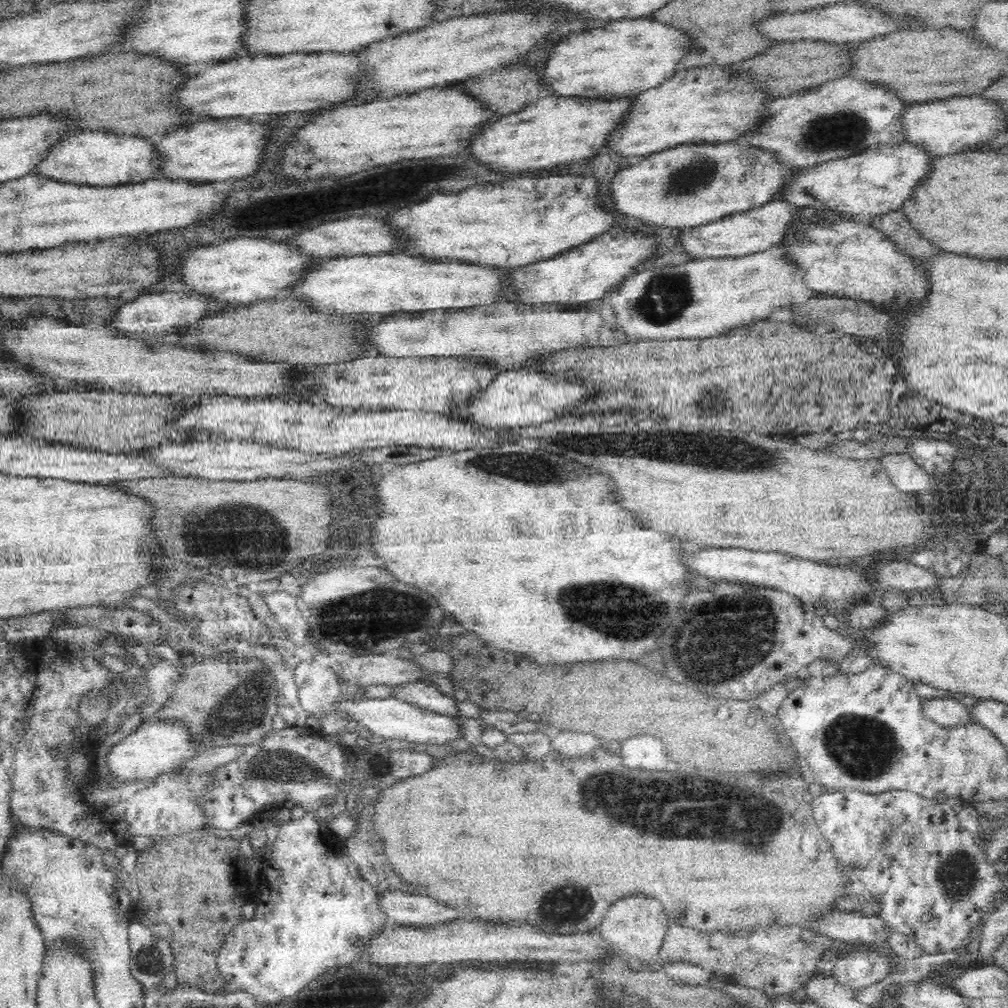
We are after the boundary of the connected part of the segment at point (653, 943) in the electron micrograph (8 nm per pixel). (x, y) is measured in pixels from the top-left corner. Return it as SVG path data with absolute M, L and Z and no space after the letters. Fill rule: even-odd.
M632 895L623 898L620 902L614 902L612 908L606 912L606 918L602 920L602 924L599 924L598 929L604 935L604 939L618 947L618 950L635 956L650 966L654 958L658 957L668 928L672 923L662 901L656 897Z

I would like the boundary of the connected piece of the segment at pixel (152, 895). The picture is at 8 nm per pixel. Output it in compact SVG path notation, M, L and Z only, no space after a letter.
M208 826L168 839L162 839L162 841L156 843L146 851L137 852L137 864L138 869L134 874L138 876L139 883L139 900L138 910L134 912L134 918L140 924L147 926L157 937L162 937L164 940L170 943L172 952L174 953L173 970L176 973L177 984L179 986L191 986L191 988L197 988L204 993L216 994L227 990L226 977L222 977L222 971L218 969L218 961L216 956L220 952L220 948L226 944L226 938L230 934L230 930L236 926L236 923L240 919L243 919L242 904L244 904L244 892L254 892L254 884L256 880L254 878L260 878L260 860L256 858L255 854L250 854L246 850L242 850L242 840L234 836L234 831L224 831L222 829L214 830Z

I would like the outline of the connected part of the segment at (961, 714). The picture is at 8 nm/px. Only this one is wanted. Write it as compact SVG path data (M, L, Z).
M931 697L923 699L922 706L925 714L940 726L959 726L975 723L973 712L960 700L946 697Z

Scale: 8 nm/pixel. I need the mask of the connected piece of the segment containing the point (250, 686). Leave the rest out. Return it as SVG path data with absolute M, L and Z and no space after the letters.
M222 656L196 658L191 665L186 665L180 680L176 682L176 692L168 700L164 710L156 714L157 720L174 720L185 722L197 742L207 748L214 746L230 746L232 744L256 745L267 740L269 732L273 731L272 723L278 714L278 698L280 694L274 692L278 688L276 676L266 667L267 660L249 658L249 661L236 658L222 658Z

